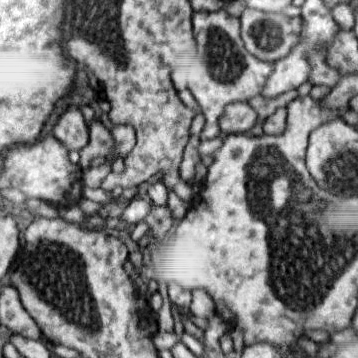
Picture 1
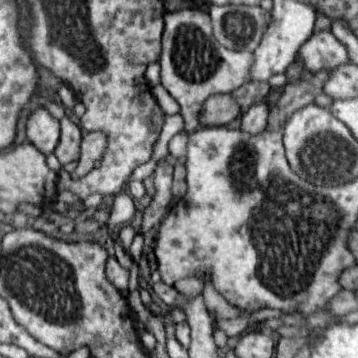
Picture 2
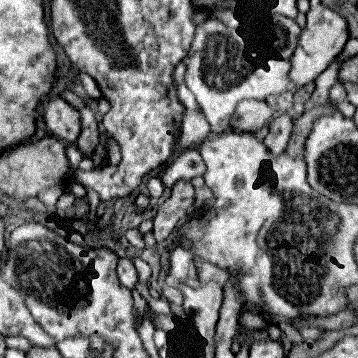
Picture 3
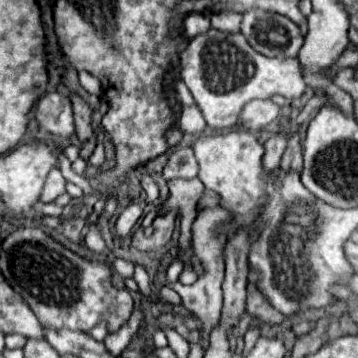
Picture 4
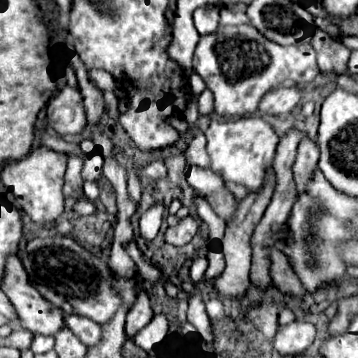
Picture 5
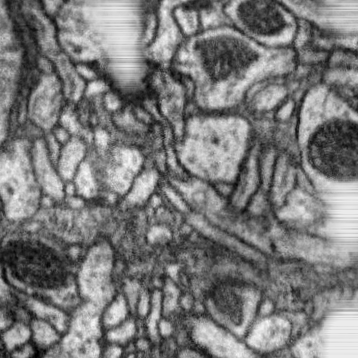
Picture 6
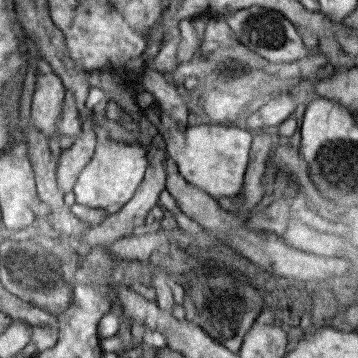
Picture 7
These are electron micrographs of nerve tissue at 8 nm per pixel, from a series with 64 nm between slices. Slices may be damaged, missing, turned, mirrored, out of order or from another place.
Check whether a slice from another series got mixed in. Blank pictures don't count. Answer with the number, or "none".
none

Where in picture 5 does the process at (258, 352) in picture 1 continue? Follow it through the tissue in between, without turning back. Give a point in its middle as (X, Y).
(294, 340)

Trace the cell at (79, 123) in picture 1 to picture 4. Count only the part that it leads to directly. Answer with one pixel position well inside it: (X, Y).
(54, 111)

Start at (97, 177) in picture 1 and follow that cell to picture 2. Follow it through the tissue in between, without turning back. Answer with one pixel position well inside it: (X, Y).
(94, 143)

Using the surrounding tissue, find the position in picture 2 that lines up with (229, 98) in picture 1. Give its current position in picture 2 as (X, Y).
(203, 92)

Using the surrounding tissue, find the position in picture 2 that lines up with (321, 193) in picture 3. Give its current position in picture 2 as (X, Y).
(301, 181)

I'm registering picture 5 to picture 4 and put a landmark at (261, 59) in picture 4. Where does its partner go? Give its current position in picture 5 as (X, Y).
(274, 46)

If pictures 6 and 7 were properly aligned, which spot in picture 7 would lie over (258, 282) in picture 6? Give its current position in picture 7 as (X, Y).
(254, 296)

